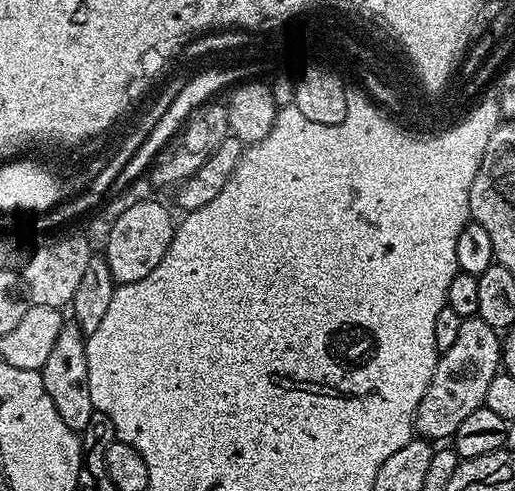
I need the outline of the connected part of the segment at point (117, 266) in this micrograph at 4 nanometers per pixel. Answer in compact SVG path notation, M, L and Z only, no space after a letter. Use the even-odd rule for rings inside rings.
M154 197L140 201L138 205L125 210L116 218L116 223L104 235L106 237L104 258L115 284L135 283L148 277L148 273L152 273L152 269L160 265L164 253L168 253L168 245L174 236L175 226L176 219L170 216L169 209L164 204L157 203L157 198Z

